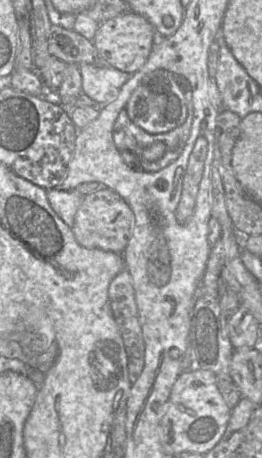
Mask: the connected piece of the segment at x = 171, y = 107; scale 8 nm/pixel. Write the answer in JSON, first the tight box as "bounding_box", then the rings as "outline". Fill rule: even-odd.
{"bounding_box":[125,69,191,134],"outline":[[[157,69],[146,75],[131,94],[125,105],[132,122],[151,134],[169,132],[182,126],[191,116],[191,96],[180,84],[180,76],[175,73]]]}

